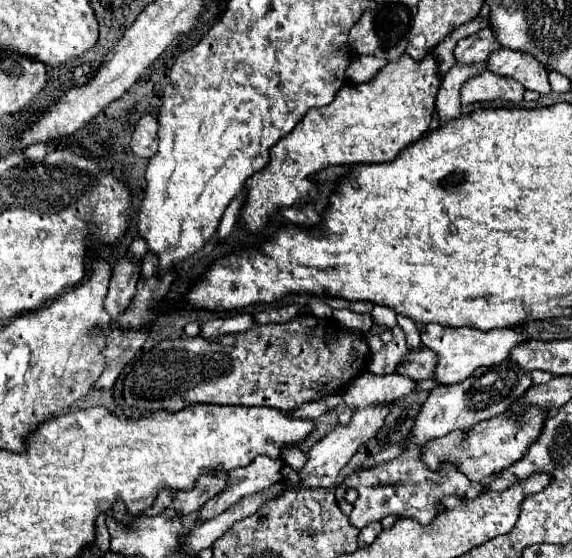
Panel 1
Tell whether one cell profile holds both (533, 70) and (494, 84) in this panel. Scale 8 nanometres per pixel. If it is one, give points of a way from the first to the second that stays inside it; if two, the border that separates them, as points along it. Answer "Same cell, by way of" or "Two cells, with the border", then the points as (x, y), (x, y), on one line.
Two cells, with the border (487, 70), (519, 81), (526, 90)

